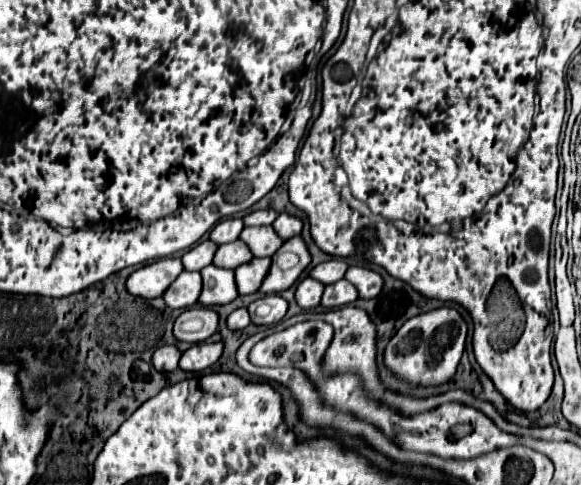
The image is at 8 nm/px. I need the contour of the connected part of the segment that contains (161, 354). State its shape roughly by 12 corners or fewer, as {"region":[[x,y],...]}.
{"region":[[171,345],[153,353],[153,367],[161,373],[177,369],[179,349]]}

